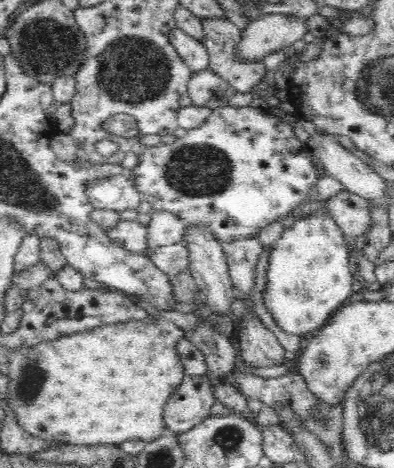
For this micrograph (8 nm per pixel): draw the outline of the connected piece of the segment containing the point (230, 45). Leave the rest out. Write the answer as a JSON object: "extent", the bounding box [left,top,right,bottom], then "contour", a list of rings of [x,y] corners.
{"extent":[202,19,267,92],"contour":[[[202,19],[204,45],[209,53],[208,69],[217,74],[237,92],[250,92],[251,87],[265,76],[267,68],[263,61],[239,62],[236,58],[236,44],[240,39],[239,28],[229,19]]]}

